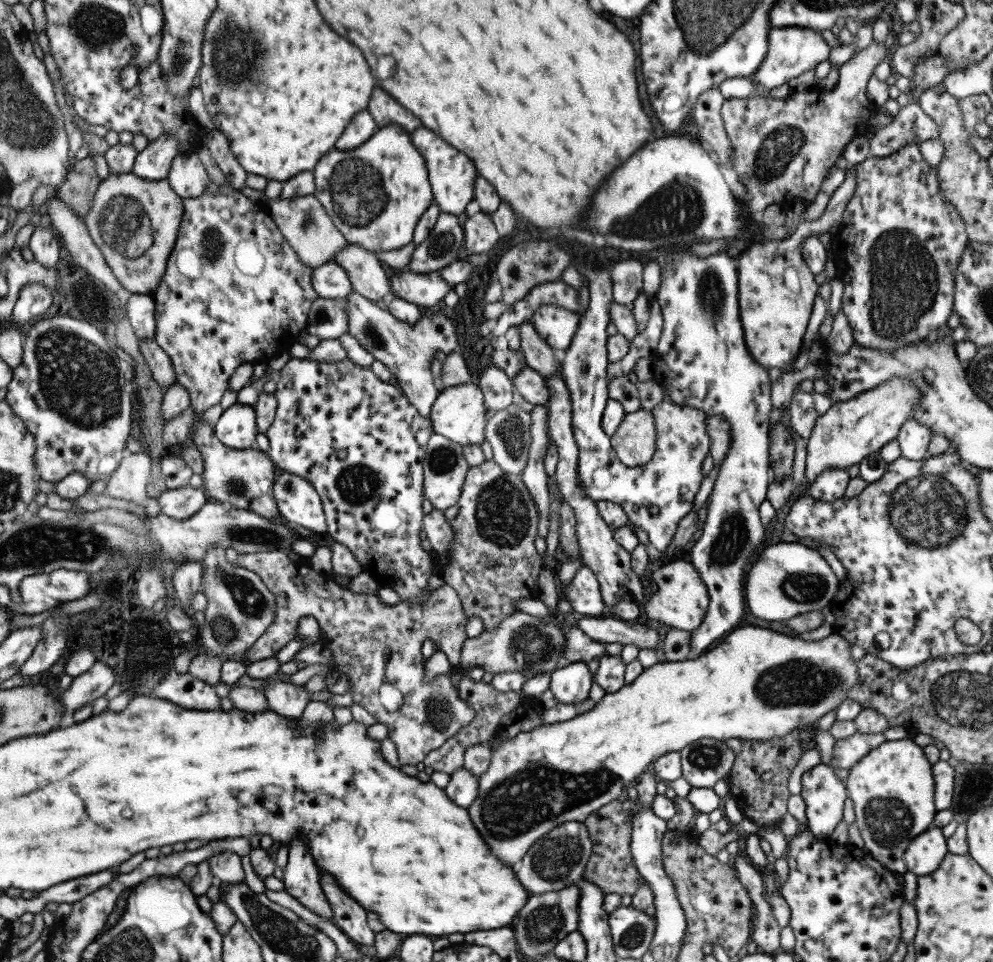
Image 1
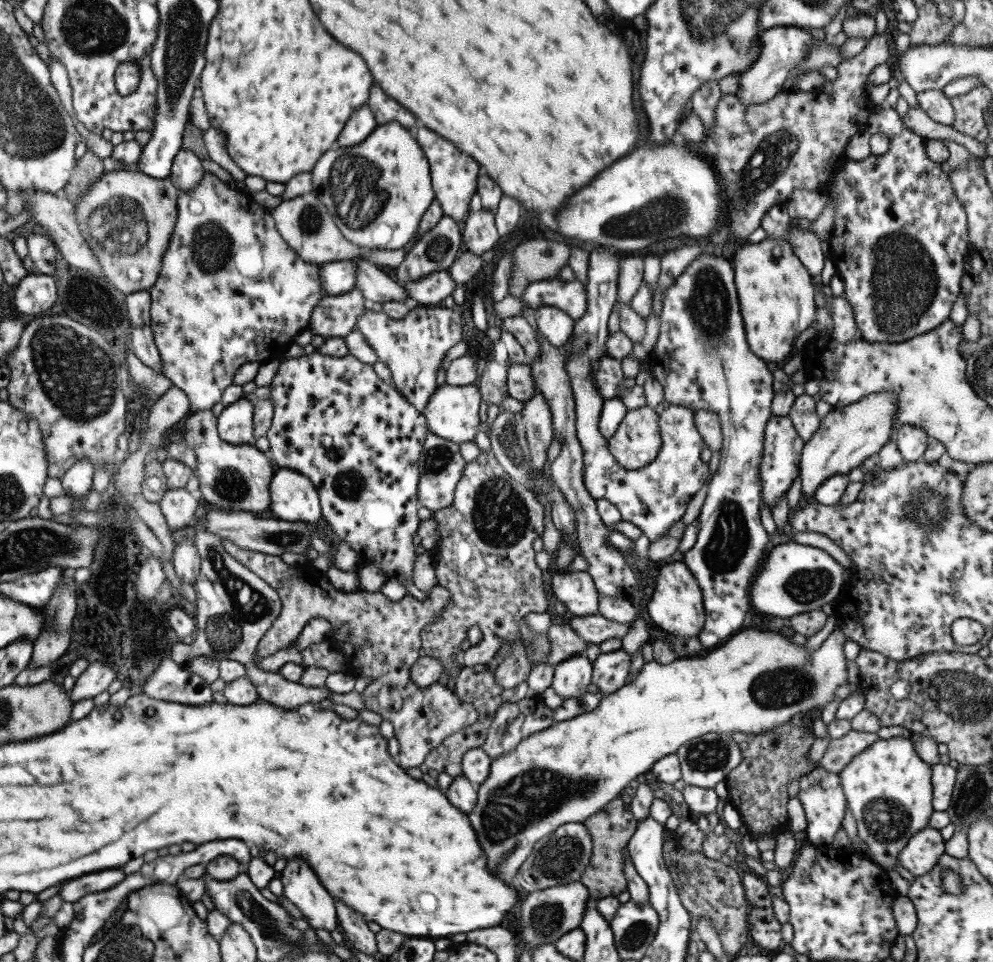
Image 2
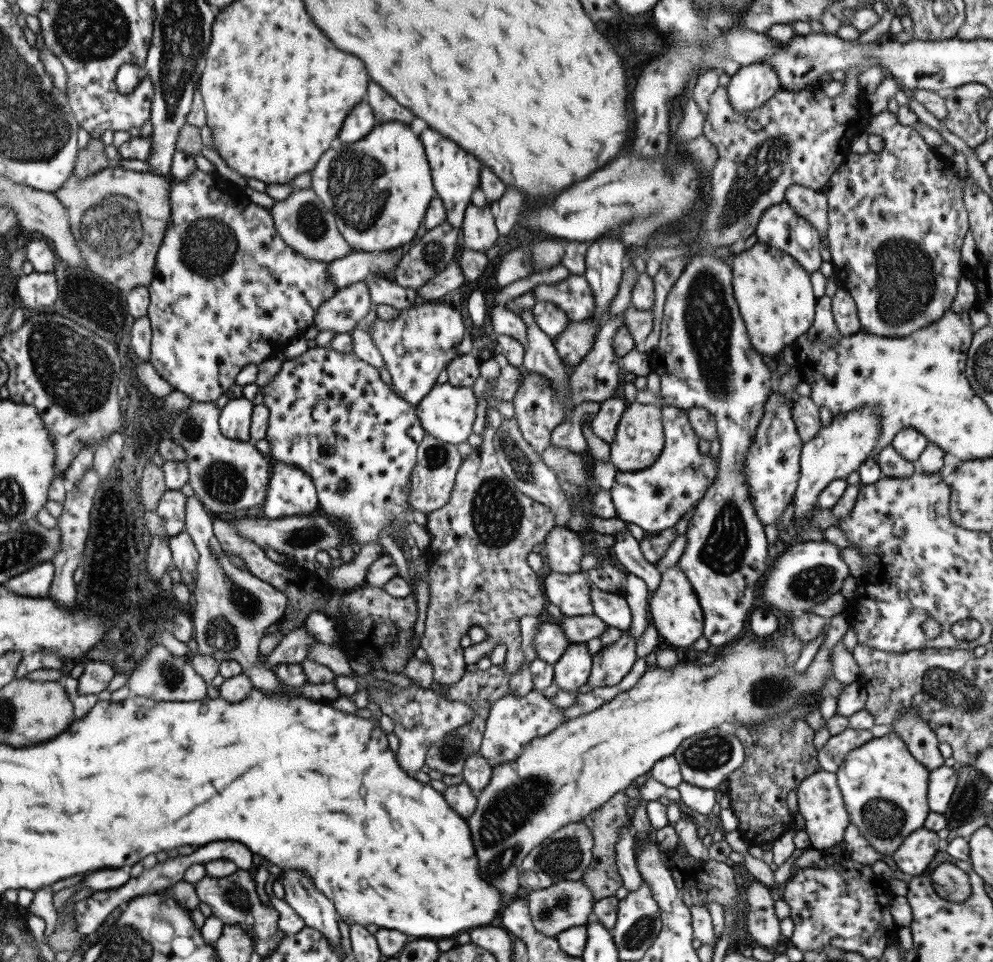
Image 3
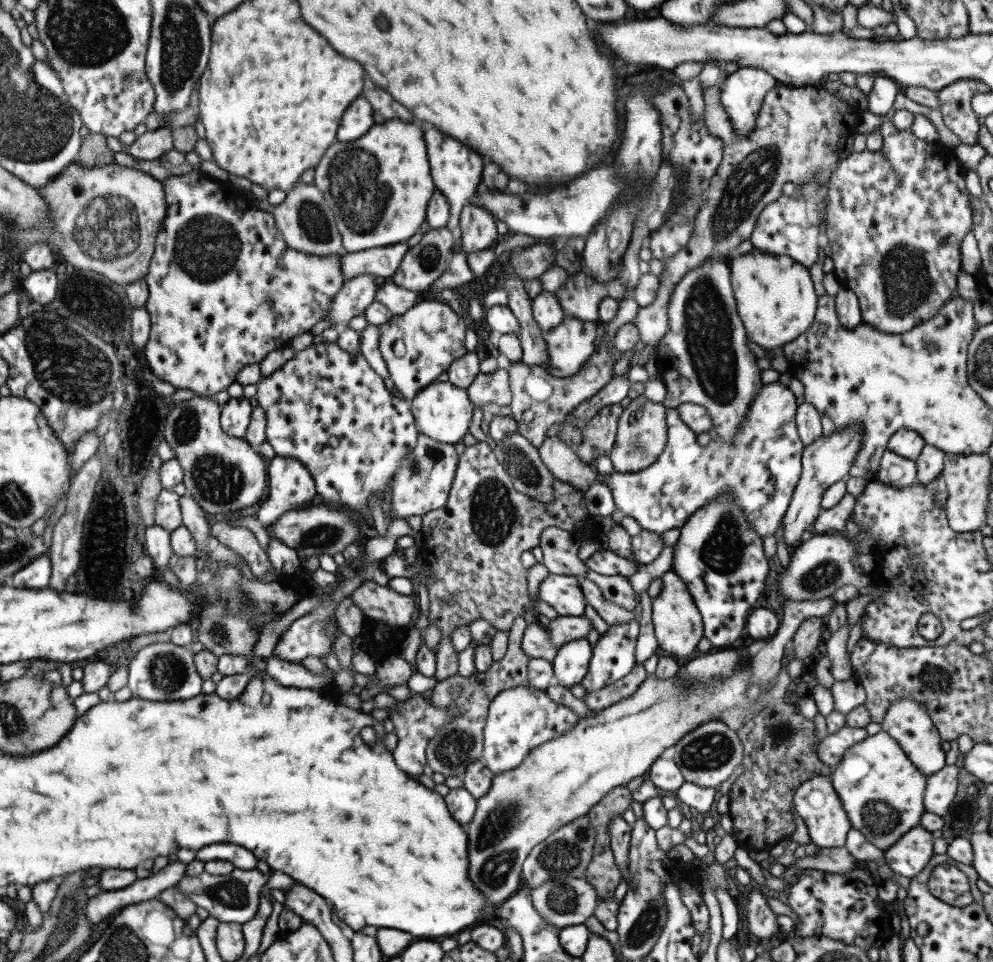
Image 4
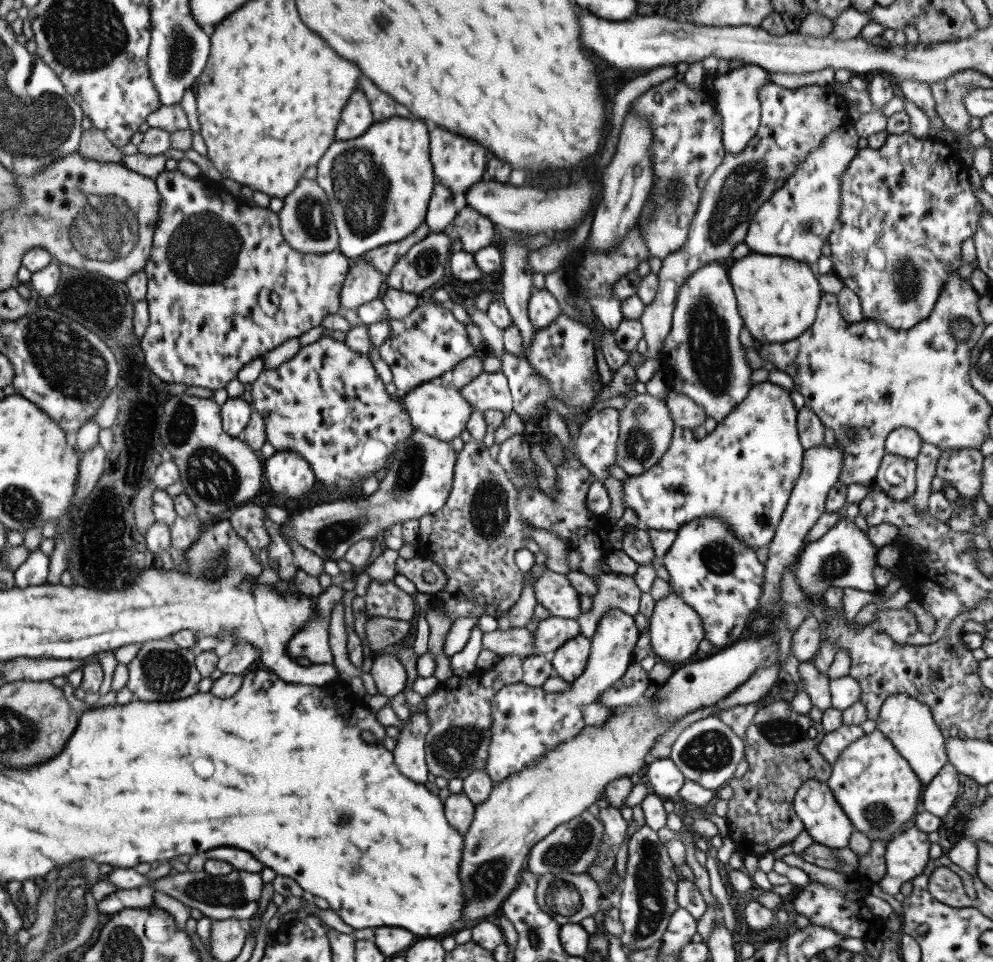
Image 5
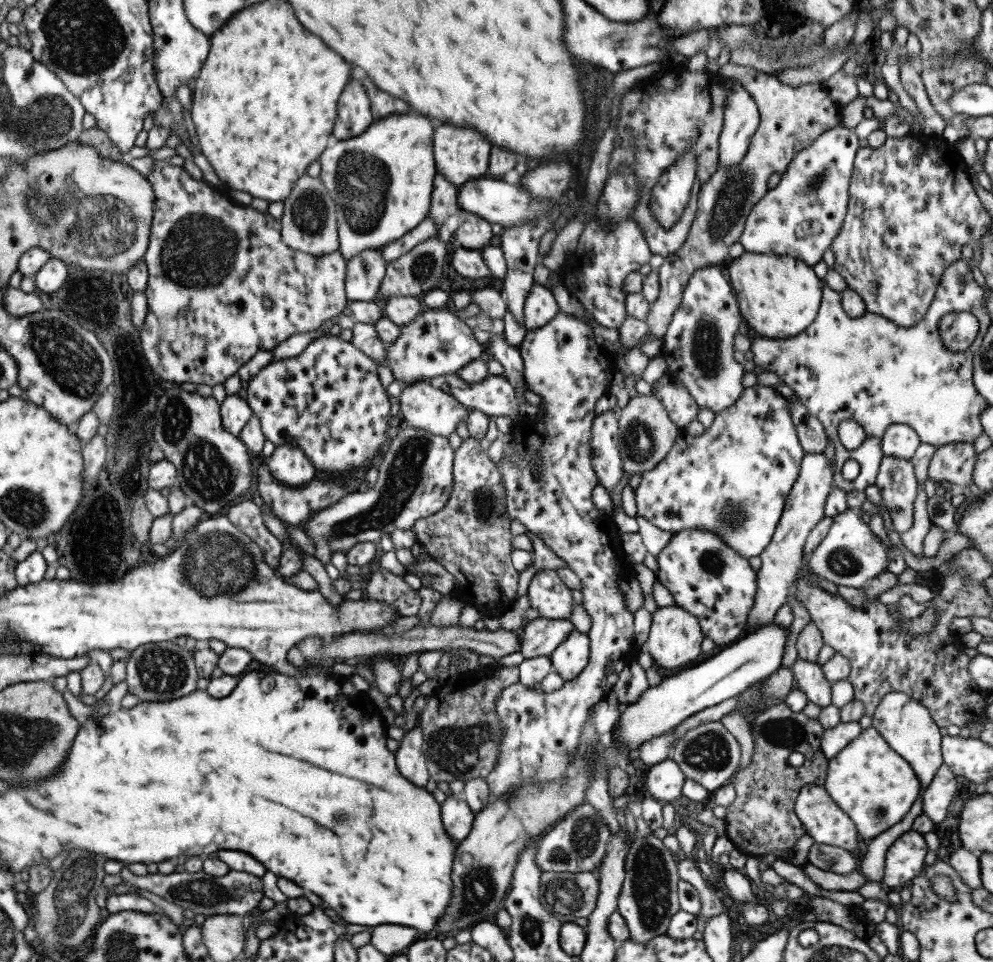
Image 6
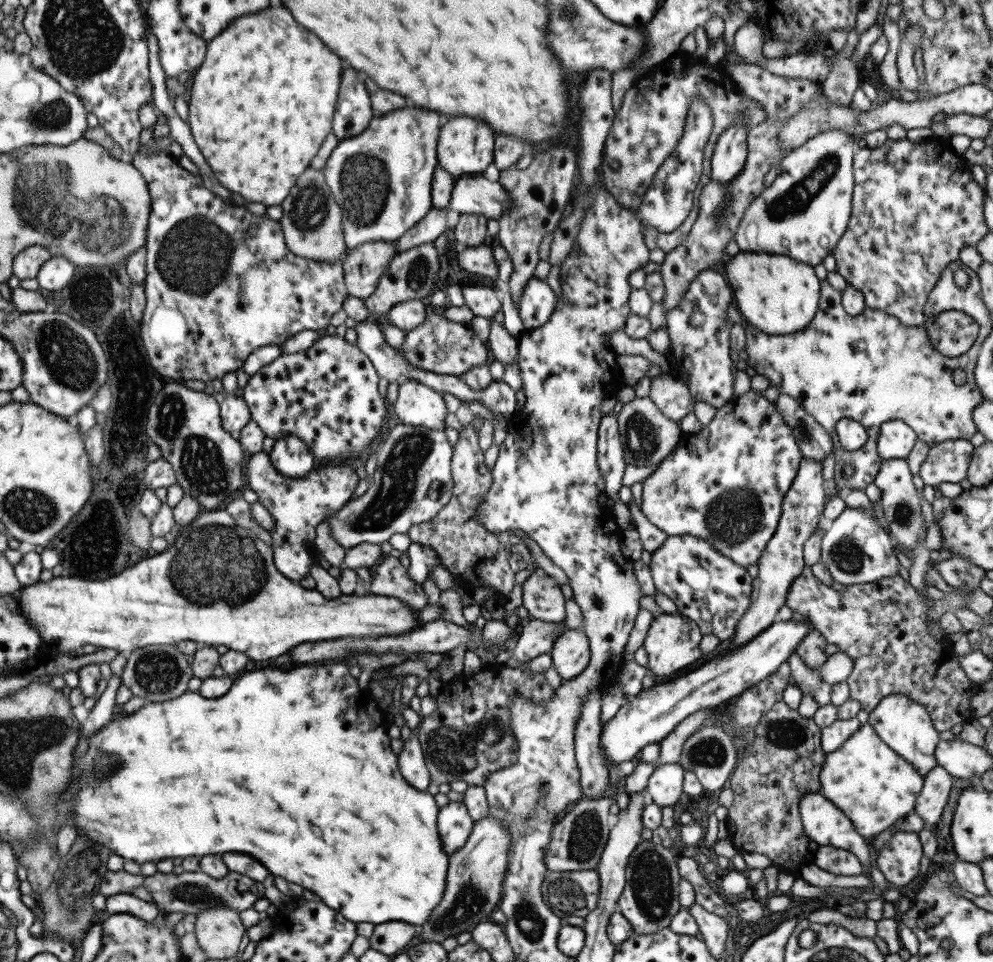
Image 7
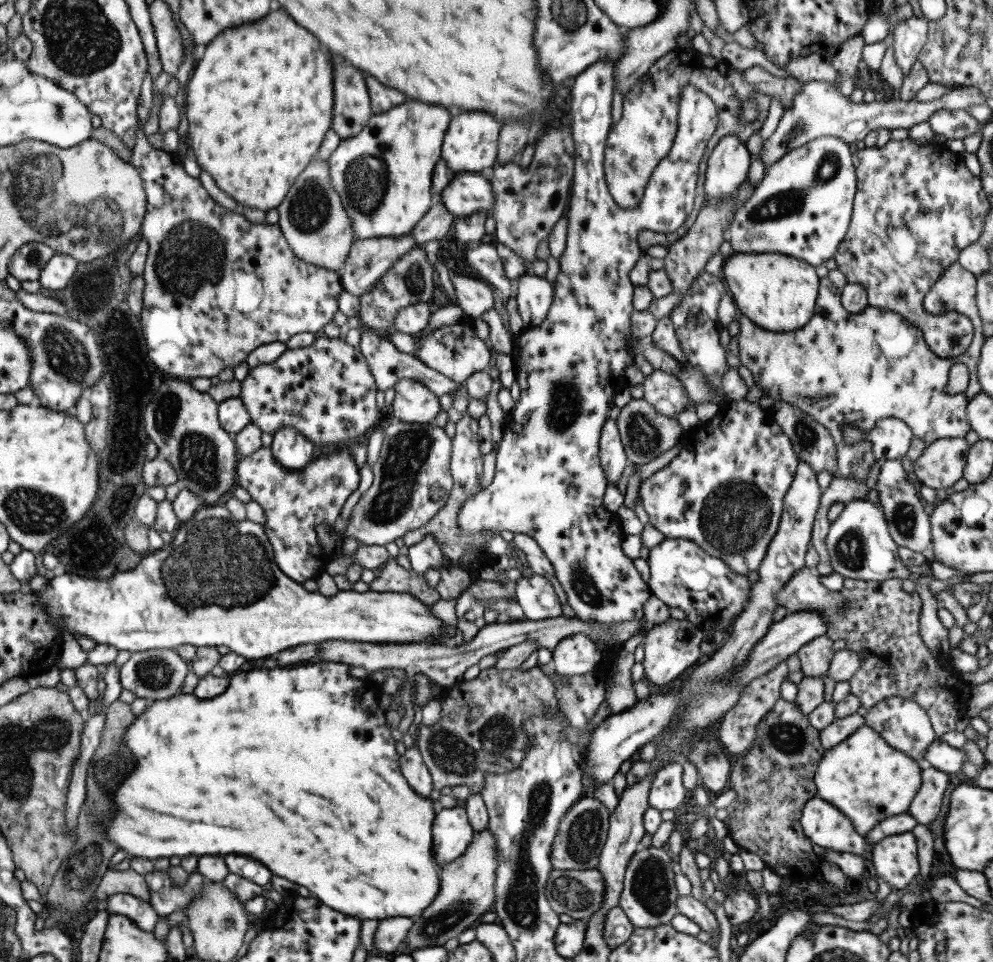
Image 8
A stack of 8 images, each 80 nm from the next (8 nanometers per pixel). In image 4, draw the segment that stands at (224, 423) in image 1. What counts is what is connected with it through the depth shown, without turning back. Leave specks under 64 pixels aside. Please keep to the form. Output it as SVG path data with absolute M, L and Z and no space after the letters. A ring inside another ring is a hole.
M231 398L220 408L221 430L232 437L243 439L250 422L251 405L246 398Z

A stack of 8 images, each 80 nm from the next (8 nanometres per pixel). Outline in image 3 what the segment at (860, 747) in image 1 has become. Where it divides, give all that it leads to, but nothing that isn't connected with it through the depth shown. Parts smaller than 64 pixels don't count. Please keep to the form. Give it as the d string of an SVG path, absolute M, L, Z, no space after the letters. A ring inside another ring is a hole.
M847 727L836 735L830 736L825 741L825 746L816 752L816 760L820 770L835 773L837 768L843 764L845 756L853 750L865 744L871 738L868 730L853 730Z

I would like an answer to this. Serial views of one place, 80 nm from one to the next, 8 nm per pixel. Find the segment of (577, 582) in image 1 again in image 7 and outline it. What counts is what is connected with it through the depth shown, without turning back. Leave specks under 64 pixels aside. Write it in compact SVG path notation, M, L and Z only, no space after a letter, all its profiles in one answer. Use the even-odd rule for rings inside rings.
M536 568L521 583L521 604L534 620L564 621L563 594L553 578Z

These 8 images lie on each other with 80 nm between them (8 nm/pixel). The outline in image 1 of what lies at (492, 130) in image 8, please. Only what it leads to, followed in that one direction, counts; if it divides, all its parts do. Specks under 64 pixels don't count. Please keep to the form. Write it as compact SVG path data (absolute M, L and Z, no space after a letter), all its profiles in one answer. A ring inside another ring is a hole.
M417 128L411 134L411 140L413 140L413 147L421 154L421 158L425 162L433 203L440 213L457 217L465 211L465 206L473 199L474 183L477 176L474 164L467 156L463 156L447 142L443 142L428 128Z

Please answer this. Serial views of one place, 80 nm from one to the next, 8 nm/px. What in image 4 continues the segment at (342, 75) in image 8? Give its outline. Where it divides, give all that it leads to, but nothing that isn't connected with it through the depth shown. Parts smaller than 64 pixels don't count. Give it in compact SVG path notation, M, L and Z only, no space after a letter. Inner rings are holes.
M357 96L341 116L341 124L337 128L337 140L339 142L358 140L374 123L372 108L367 104L367 100L363 96Z

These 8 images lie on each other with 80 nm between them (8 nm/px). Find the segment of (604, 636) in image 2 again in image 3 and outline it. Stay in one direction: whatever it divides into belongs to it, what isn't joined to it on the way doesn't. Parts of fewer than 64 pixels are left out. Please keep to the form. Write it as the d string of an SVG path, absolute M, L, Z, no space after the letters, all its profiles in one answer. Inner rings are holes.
M569 616L563 617L558 625L569 643L586 643L593 638L600 638L607 627L597 616Z

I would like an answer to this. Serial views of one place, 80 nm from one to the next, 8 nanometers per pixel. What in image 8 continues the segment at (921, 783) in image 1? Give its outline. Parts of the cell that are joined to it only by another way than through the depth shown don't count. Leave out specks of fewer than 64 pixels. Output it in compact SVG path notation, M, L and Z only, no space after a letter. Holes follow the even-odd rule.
M867 725L860 726L843 742L824 752L813 777L815 794L842 812L863 836L877 822L905 813L920 785L921 766L895 751Z

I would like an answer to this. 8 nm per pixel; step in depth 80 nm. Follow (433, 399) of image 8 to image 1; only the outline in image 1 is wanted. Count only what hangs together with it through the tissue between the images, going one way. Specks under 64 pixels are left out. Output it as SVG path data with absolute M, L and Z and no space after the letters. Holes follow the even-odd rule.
M462 382L460 385L443 387L438 391L431 405L428 420L432 432L444 436L447 440L461 446L469 446L469 444L480 446L484 440L484 426L489 414L483 404L479 387L471 382Z

